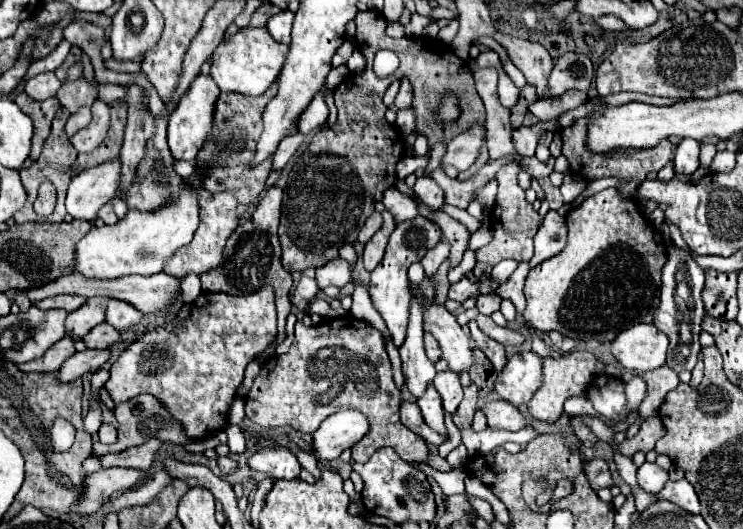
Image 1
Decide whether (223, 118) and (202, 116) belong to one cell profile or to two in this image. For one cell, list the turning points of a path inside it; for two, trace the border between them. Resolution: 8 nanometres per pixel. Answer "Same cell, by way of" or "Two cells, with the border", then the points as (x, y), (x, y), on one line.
Two cells, with the border (196, 163), (198, 153), (202, 150), (204, 143), (207, 140), (212, 139), (214, 113), (221, 92)

